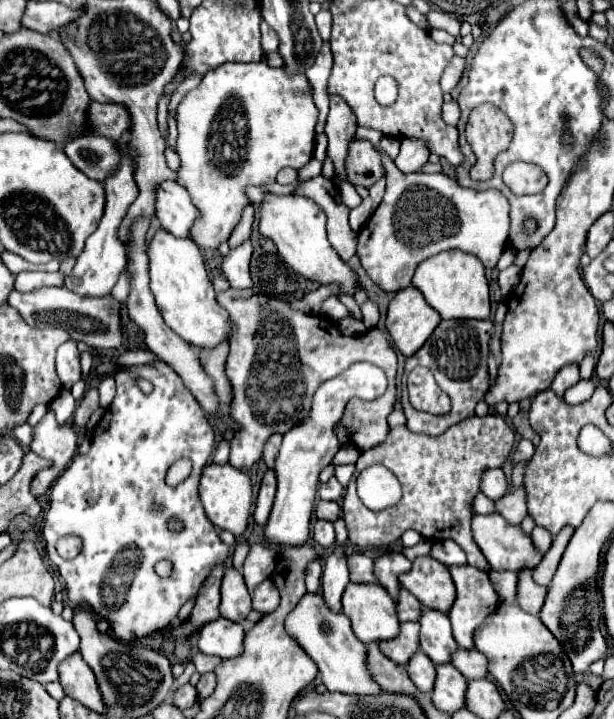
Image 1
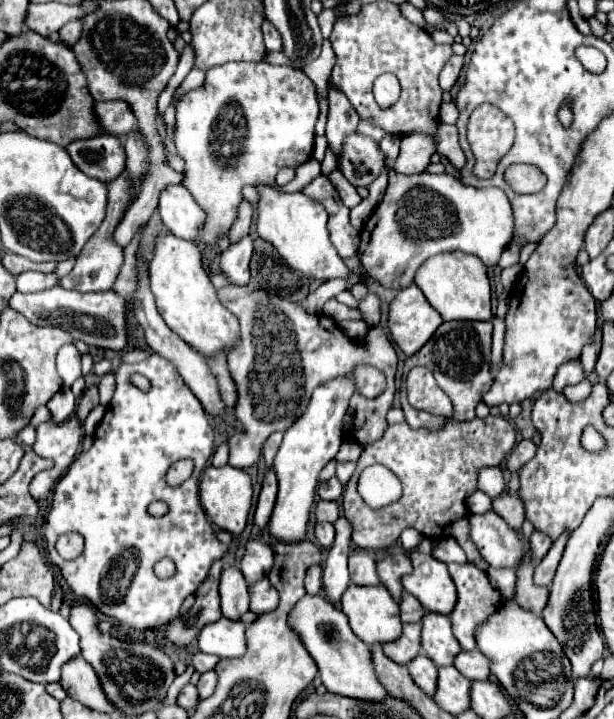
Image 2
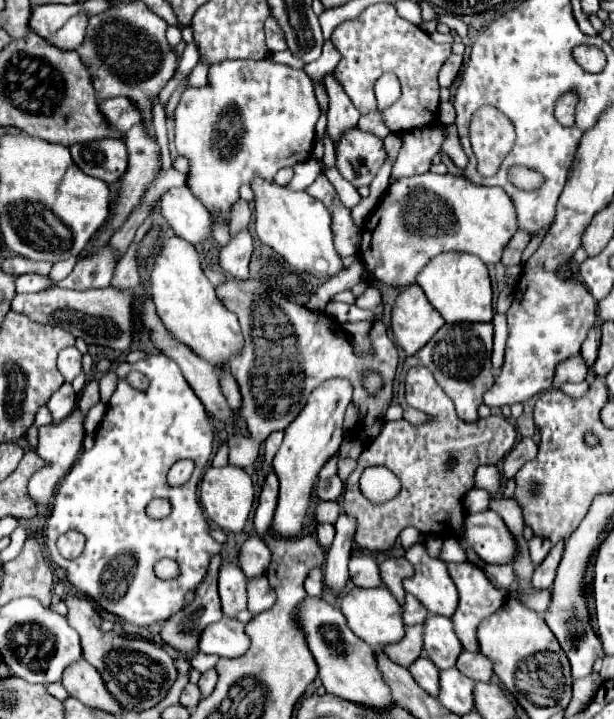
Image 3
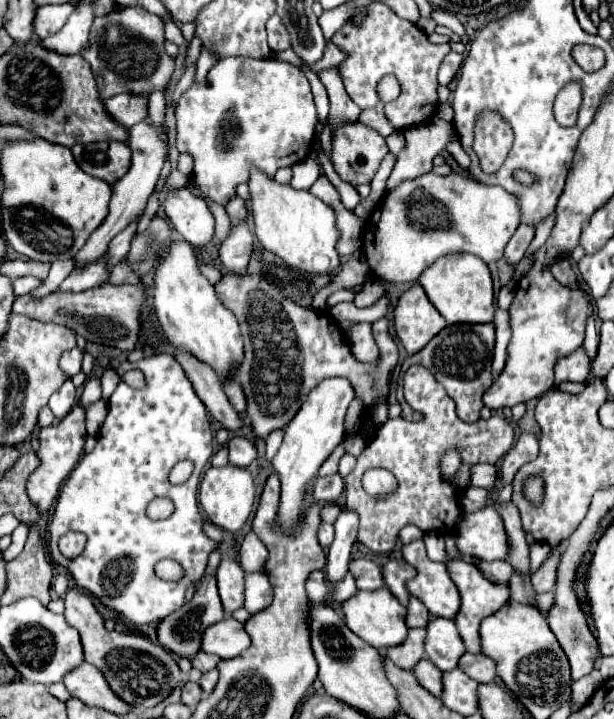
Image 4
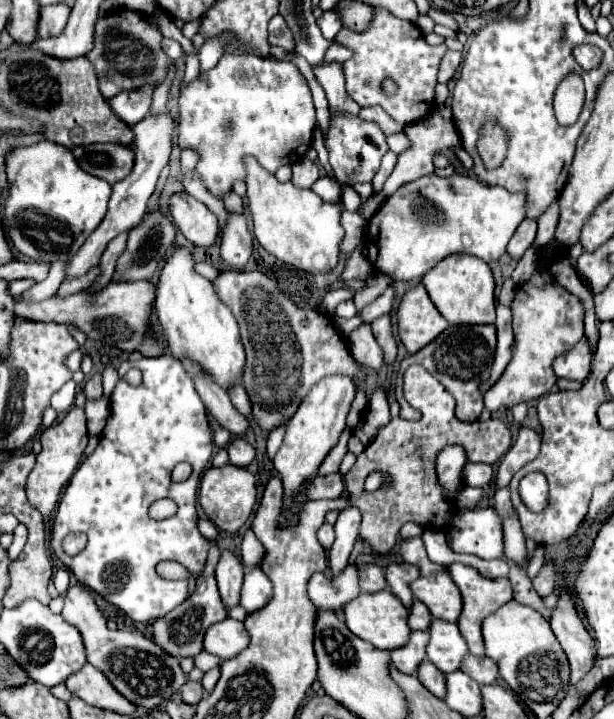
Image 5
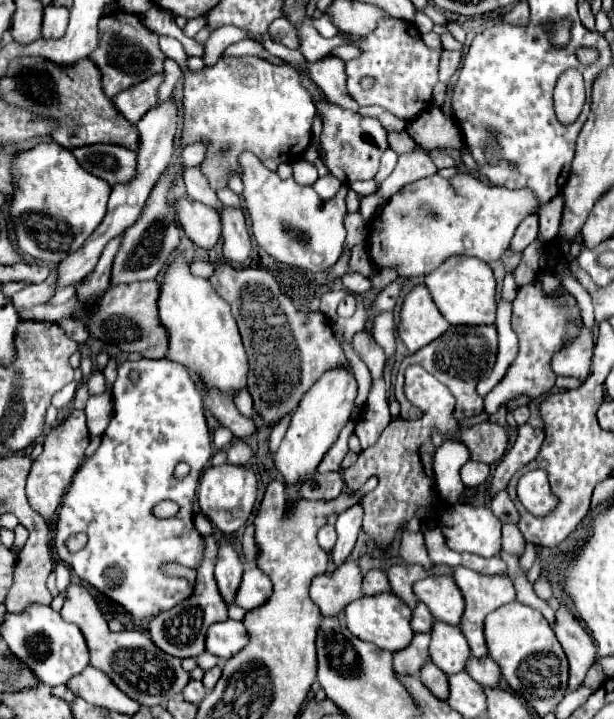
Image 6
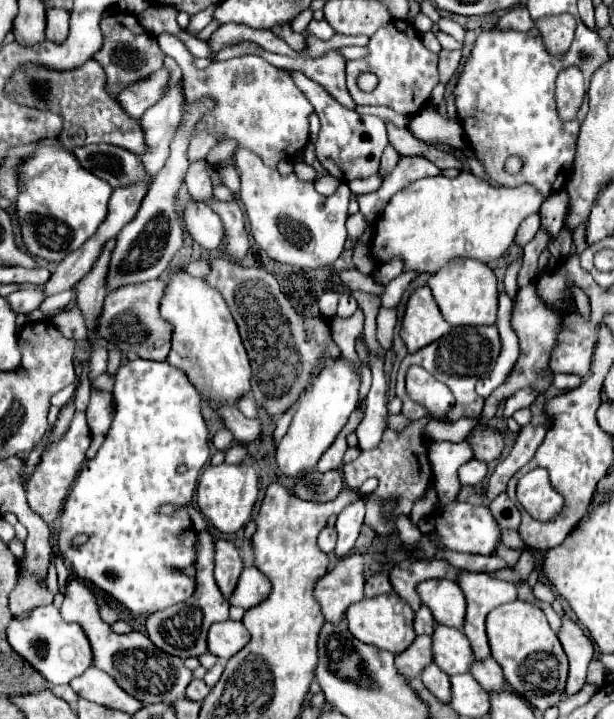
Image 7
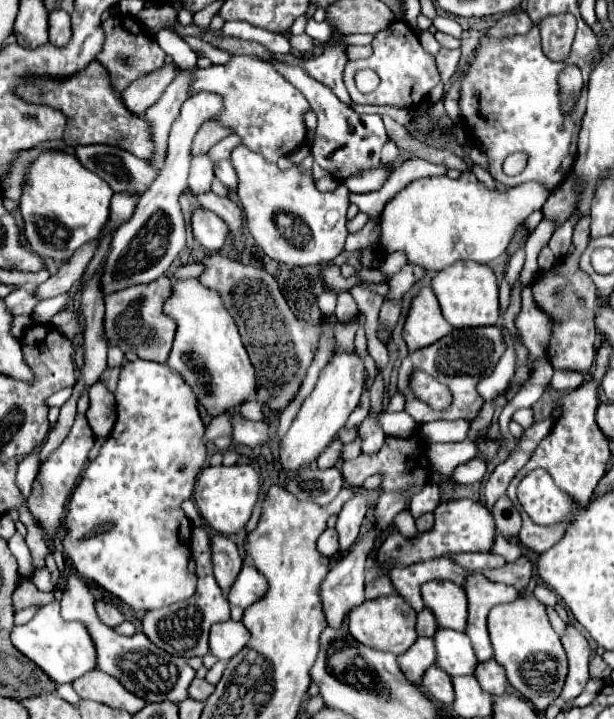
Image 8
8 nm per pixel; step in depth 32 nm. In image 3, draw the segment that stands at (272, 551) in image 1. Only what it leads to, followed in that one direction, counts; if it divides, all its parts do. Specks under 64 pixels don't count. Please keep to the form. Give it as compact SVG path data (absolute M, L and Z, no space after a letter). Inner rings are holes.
M256 534L250 535L240 548L240 568L246 576L262 576L270 564L270 550Z

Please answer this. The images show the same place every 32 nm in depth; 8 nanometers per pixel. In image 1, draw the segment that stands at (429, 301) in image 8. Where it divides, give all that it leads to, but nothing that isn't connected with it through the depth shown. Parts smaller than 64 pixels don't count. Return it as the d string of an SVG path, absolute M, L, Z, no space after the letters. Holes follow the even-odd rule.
M408 286L392 298L388 306L386 328L404 356L416 354L434 328L440 324L440 314L426 302L424 294Z

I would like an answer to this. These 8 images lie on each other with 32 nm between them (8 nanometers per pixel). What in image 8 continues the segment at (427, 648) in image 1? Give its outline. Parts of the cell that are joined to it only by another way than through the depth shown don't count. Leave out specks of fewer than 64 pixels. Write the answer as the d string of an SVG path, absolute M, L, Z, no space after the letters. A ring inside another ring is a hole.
M438 628L434 634L434 644L438 652L438 666L450 676L474 674L478 660L474 648L464 632Z

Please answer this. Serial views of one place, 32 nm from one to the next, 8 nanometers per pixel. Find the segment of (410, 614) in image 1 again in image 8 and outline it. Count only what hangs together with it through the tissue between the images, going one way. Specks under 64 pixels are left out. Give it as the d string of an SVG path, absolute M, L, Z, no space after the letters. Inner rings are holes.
M426 608L426 610L422 610L420 614L418 614L418 636L434 636L436 634L436 628L438 628L438 624L436 624L436 618L432 616L432 612Z

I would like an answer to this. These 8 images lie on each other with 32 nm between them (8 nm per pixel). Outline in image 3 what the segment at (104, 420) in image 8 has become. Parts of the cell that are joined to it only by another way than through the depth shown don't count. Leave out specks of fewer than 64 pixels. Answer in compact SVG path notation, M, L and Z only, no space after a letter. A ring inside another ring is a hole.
M100 402L100 404L96 404L96 406L92 406L92 408L88 410L88 414L86 414L86 420L84 420L86 434L94 436L94 432L96 432L96 428L100 426L100 422L102 422L104 414L106 414L106 404L102 404L102 402Z

